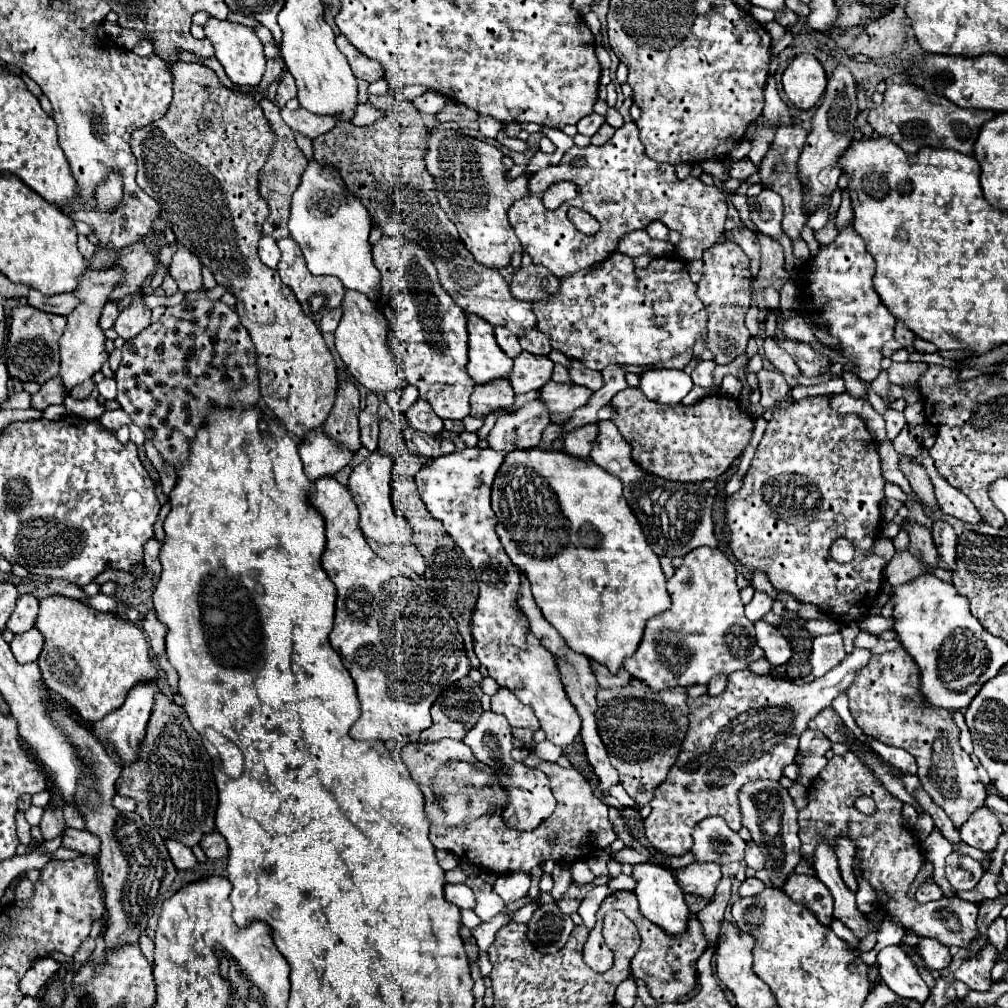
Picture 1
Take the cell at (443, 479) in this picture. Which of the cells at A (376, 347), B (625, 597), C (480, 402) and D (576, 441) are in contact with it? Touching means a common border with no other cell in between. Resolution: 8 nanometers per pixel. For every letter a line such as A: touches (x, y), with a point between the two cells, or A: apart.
A: apart
B: touches (496, 520)
C: apart
D: apart

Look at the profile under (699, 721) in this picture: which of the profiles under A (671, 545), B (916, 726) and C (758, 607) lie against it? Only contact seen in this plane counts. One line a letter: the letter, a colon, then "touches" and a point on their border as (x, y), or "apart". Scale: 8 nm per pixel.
A: apart
B: touches (858, 672)
C: apart

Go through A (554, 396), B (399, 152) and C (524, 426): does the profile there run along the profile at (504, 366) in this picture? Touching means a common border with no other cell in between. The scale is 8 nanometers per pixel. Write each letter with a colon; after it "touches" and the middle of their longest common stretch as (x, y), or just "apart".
A: apart
B: touches (481, 317)
C: apart

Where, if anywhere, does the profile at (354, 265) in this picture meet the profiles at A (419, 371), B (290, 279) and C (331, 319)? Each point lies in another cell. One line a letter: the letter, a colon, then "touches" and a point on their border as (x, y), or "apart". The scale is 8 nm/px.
A: touches (379, 273)
B: touches (308, 268)
C: apart

